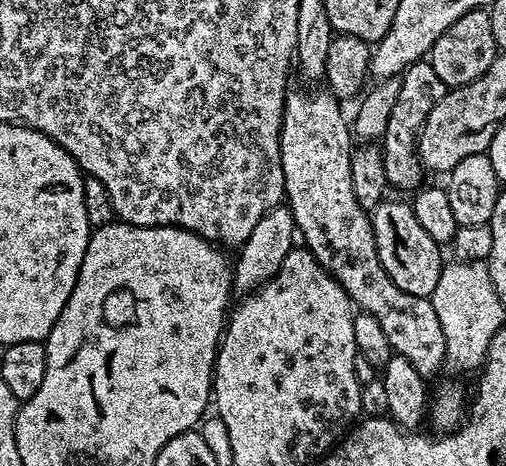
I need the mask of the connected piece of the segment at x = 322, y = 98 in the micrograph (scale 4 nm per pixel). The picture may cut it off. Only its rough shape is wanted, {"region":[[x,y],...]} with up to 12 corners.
{"region":[[286,91],[297,232],[394,353],[446,363],[432,299],[383,270],[338,97]]}

